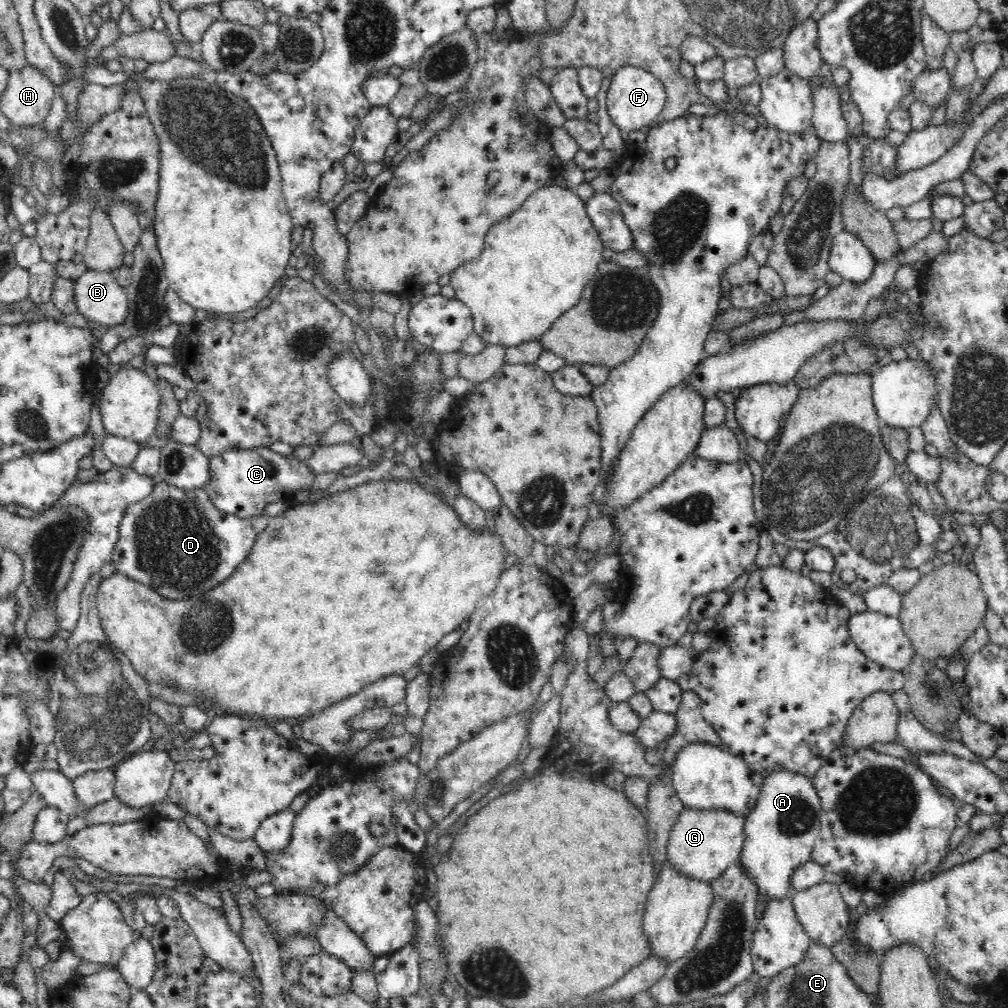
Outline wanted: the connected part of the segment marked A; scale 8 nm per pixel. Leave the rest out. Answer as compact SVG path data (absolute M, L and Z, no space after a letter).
M777 771L776 773L770 774L768 777L764 779L759 799L754 807L754 810L748 814L747 817L745 817L745 839L744 844L741 850L741 855L739 858L739 865L742 867L742 870L756 883L757 886L757 893L759 896L759 901L764 902L766 898L763 898L762 896L769 896L767 898L768 901L770 900L780 900L782 896L790 896L792 893L792 883L790 883L790 880L792 880L792 874L794 874L794 870L798 866L800 866L803 862L808 862L808 860L811 860L811 852L814 848L815 840L817 837L817 834L820 832L821 829L821 800L819 799L817 790L815 789L815 786L813 785L813 781L809 778L806 778L806 776L799 774L799 773L790 773L785 771Z

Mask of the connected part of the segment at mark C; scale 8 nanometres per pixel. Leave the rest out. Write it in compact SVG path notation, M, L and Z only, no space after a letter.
M270 447L227 450L210 458L210 480L203 486L216 509L242 519L265 514L268 504L285 503L290 496L302 490L312 491L314 471L306 460L298 459L293 453L282 455Z

